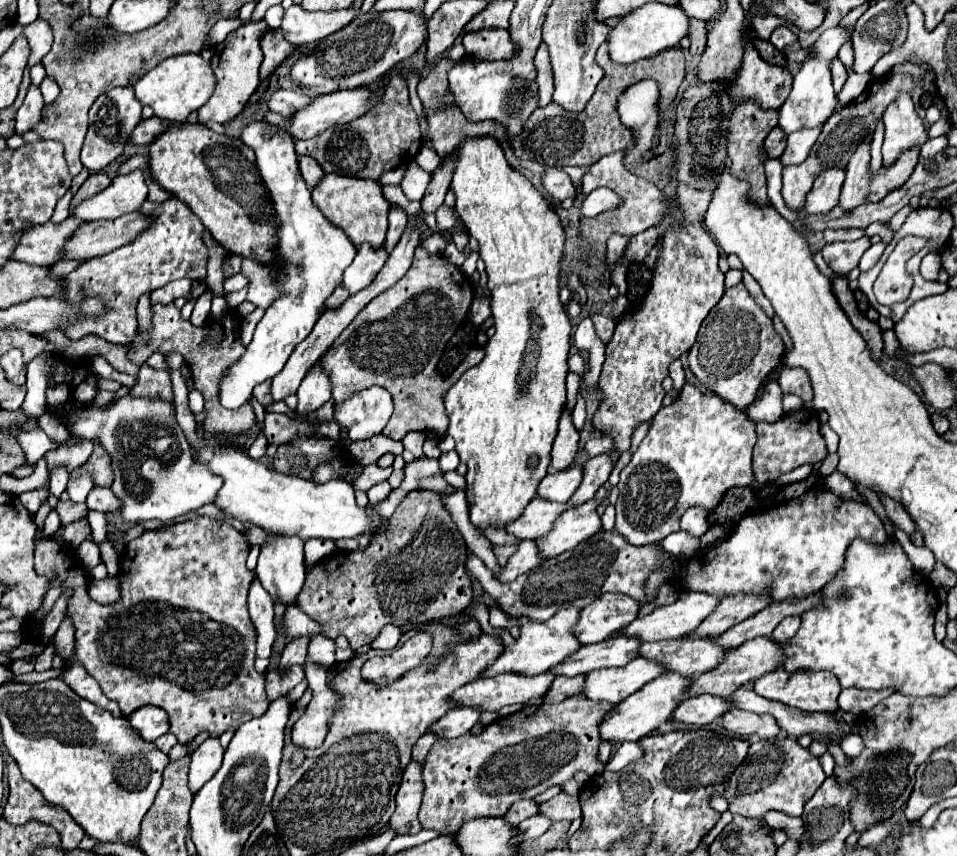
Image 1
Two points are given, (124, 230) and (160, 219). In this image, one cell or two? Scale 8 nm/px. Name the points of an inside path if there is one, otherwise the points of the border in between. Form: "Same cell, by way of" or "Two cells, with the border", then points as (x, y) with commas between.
Two cells, with the border (108, 253), (121, 248), (121, 246), (126, 246), (126, 243), (131, 243), (134, 237), (137, 237), (142, 231), (149, 228), (150, 219), (139, 211)

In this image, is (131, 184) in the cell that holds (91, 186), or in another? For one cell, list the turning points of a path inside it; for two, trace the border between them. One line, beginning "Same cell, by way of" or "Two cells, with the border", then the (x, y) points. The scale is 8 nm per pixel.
Two cells, with the border (70, 209), (78, 206), (78, 203), (83, 202), (83, 200), (92, 198), (95, 194), (105, 190), (106, 187), (110, 186), (112, 180)

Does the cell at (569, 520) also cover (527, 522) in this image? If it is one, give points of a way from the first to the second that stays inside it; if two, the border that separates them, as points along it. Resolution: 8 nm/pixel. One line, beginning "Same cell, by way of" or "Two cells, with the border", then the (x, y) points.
Two cells, with the border (535, 541), (535, 538), (540, 538), (549, 532), (558, 515), (570, 507)

